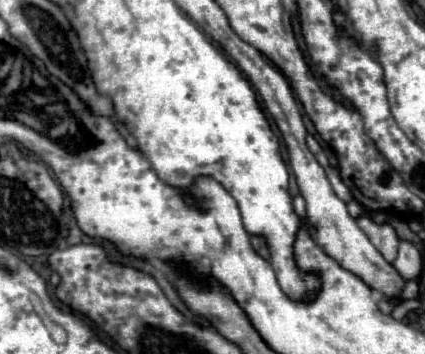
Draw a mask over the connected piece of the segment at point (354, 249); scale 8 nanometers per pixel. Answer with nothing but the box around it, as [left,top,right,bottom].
[289,160,405,296]

